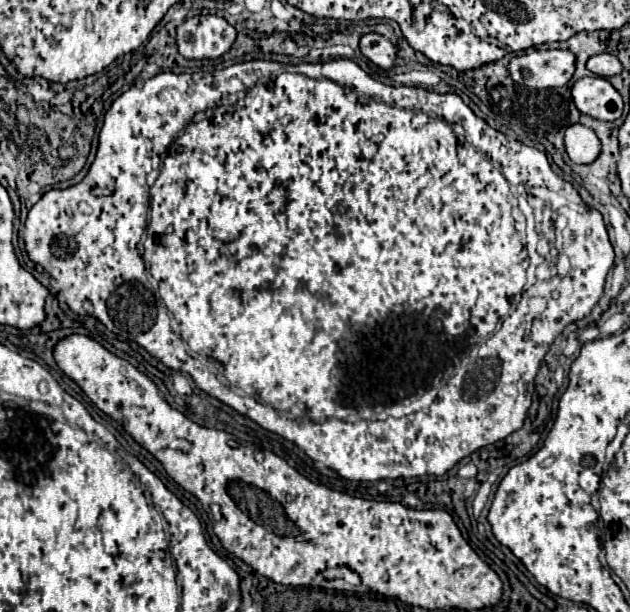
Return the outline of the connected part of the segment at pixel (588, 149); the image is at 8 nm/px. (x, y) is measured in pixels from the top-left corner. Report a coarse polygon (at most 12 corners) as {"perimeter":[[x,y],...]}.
{"perimeter":[[580,123],[564,141],[572,163],[588,165],[602,151],[596,133]]}

